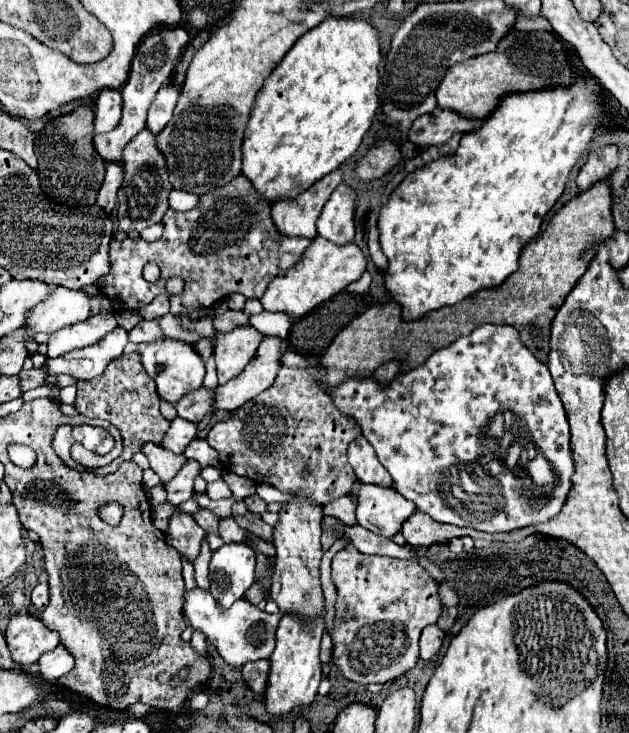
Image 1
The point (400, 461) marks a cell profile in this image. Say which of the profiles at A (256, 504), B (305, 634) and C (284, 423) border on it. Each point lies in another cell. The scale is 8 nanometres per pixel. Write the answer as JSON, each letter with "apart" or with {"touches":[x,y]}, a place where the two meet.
{"A":"apart","B":"apart","C":{"touches":[342,411]}}

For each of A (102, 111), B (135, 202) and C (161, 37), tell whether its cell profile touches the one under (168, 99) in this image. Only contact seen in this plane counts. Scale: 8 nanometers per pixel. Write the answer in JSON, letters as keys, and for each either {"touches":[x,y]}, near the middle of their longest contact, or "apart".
{"A":"apart","B":{"touches":[150,131]},"C":{"touches":[152,102]}}

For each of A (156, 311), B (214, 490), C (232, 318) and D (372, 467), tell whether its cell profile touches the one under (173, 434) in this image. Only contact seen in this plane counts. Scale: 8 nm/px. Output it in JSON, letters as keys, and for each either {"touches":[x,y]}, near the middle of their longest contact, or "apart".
{"A":"apart","B":"apart","C":"apart","D":"apart"}

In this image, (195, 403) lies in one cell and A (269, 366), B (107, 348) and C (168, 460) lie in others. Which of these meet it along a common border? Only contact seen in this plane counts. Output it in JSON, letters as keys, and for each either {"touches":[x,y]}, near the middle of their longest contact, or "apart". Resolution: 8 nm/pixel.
{"A":{"touches":[213,401]},"B":"apart","C":"apart"}

